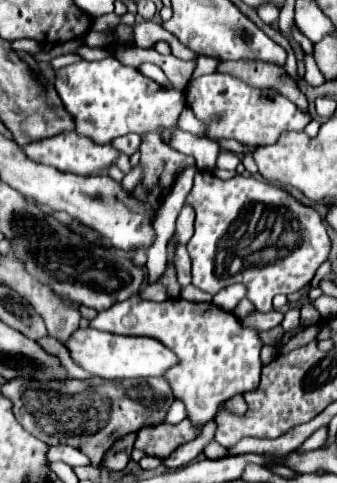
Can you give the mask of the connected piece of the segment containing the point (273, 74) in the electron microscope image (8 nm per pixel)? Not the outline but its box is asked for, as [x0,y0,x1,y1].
[217,61,307,111]

